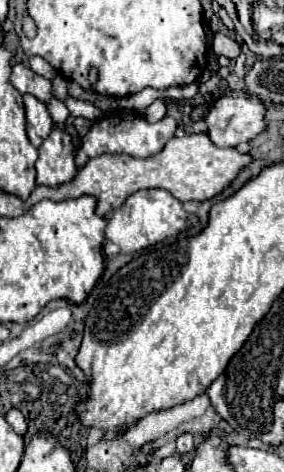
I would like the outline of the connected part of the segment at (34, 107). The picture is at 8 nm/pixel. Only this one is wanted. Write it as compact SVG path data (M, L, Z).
M30 93L24 95L24 107L26 107L26 133L28 133L28 139L34 147L40 147L42 141L50 135L50 131L54 127L50 111L42 101L38 101Z

